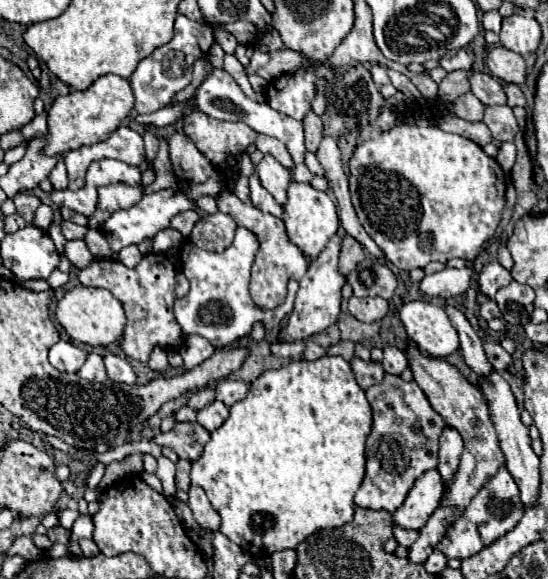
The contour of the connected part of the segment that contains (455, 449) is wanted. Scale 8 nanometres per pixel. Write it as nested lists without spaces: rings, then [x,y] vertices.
[[[444,427],[440,435],[440,463],[438,463],[438,473],[442,479],[452,479],[452,469],[458,469],[460,457],[464,451],[464,441],[458,429],[454,427]]]

